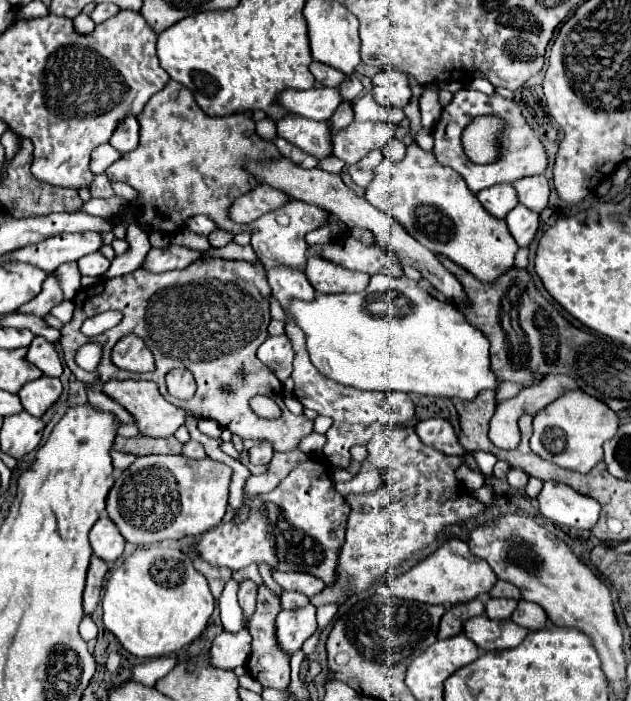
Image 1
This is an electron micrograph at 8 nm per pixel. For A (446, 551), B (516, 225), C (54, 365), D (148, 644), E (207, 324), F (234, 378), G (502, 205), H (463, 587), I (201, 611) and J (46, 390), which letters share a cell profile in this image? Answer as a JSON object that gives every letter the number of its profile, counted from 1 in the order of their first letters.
{"A":1,"B":2,"C":3,"D":4,"E":5,"F":5,"G":6,"H":1,"I":4,"J":7}

